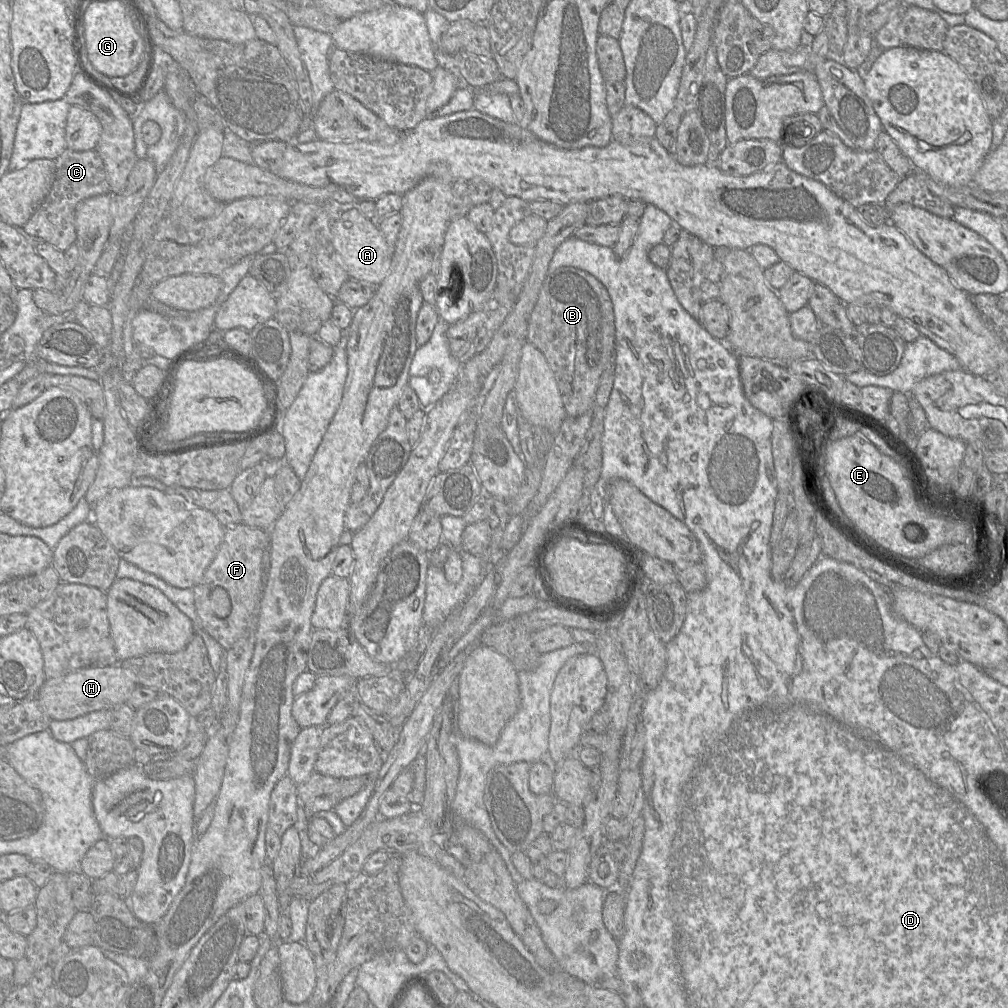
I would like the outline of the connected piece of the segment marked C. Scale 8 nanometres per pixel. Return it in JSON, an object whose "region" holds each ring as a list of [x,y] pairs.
{"region":[[[66,148],[65,151],[55,159],[55,165],[55,178],[49,193],[23,228],[28,234],[41,238],[44,242],[51,244],[58,250],[65,251],[76,241],[75,208],[77,204],[89,197],[108,194],[110,193],[110,188],[103,161],[96,149],[73,151]]]}

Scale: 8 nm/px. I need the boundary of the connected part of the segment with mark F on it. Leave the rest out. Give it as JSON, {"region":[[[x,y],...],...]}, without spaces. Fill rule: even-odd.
{"region":[[[244,523],[225,527],[224,538],[216,556],[205,570],[201,580],[192,588],[194,604],[205,630],[224,650],[229,650],[247,630],[255,628],[259,601],[264,588],[263,556],[269,548],[269,530],[249,527]],[[216,587],[226,590],[231,611],[225,618],[217,617],[211,607],[210,594]]]}

